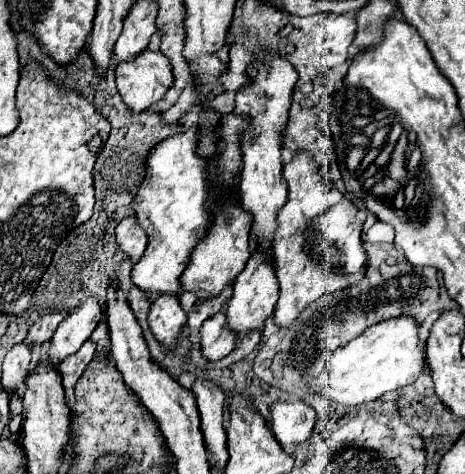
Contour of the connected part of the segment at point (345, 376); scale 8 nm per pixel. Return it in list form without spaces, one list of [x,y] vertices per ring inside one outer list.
[[[396,316],[366,328],[358,338],[348,342],[348,346],[338,348],[330,360],[326,374],[316,378],[312,386],[330,396],[338,404],[356,406],[364,402],[378,400],[390,390],[414,384],[424,372],[426,354],[418,336],[420,324],[412,316]]]

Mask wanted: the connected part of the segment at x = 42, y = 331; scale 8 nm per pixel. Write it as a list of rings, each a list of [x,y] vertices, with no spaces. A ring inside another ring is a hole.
[[[54,312],[54,314],[46,314],[42,316],[28,332],[28,338],[26,342],[32,346],[32,344],[44,344],[46,340],[50,340],[50,336],[56,332],[58,324],[68,316],[68,312]]]

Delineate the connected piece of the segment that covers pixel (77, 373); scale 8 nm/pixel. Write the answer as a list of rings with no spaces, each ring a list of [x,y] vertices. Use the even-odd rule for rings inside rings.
[[[86,340],[82,344],[82,348],[78,352],[74,352],[74,356],[68,356],[66,360],[62,360],[62,364],[58,366],[58,372],[62,376],[64,388],[74,388],[76,380],[82,376],[84,368],[88,366],[88,362],[94,356],[94,352],[96,352],[96,342]]]

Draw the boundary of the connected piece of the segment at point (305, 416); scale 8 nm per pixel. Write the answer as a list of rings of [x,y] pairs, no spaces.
[[[276,400],[270,406],[272,432],[280,444],[298,444],[308,440],[314,424],[316,412],[304,400]]]

